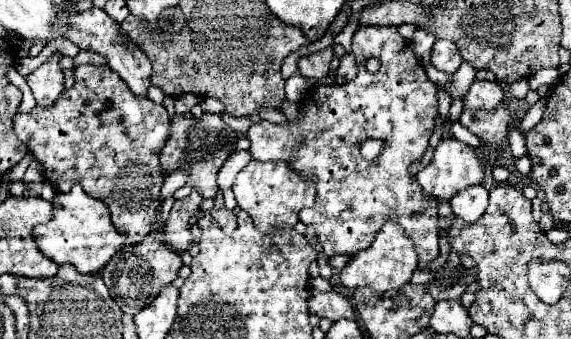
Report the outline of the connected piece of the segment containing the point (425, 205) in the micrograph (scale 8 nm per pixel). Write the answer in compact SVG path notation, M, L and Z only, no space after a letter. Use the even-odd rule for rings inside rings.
M366 26L358 28L352 38L352 52L360 66L356 80L344 86L326 86L318 84L312 88L300 102L300 112L294 122L284 120L282 124L272 124L266 120L254 122L246 132L250 140L250 156L252 160L268 162L268 160L284 160L290 168L300 174L304 180L312 180L316 184L316 204L300 212L300 222L306 226L314 226L318 240L322 244L322 252L330 258L334 254L356 254L368 248L382 228L384 222L400 224L406 234L412 238L418 252L418 266L424 270L432 260L440 256L438 250L438 204L428 200L422 194L420 184L408 172L410 164L418 162L428 148L428 140L434 130L434 120L438 116L436 92L438 86L428 80L422 64L408 40L400 38L394 26ZM368 58L376 58L380 62L380 70L370 74L364 68ZM364 140L382 140L384 150L374 160L364 160L360 156L360 144Z

